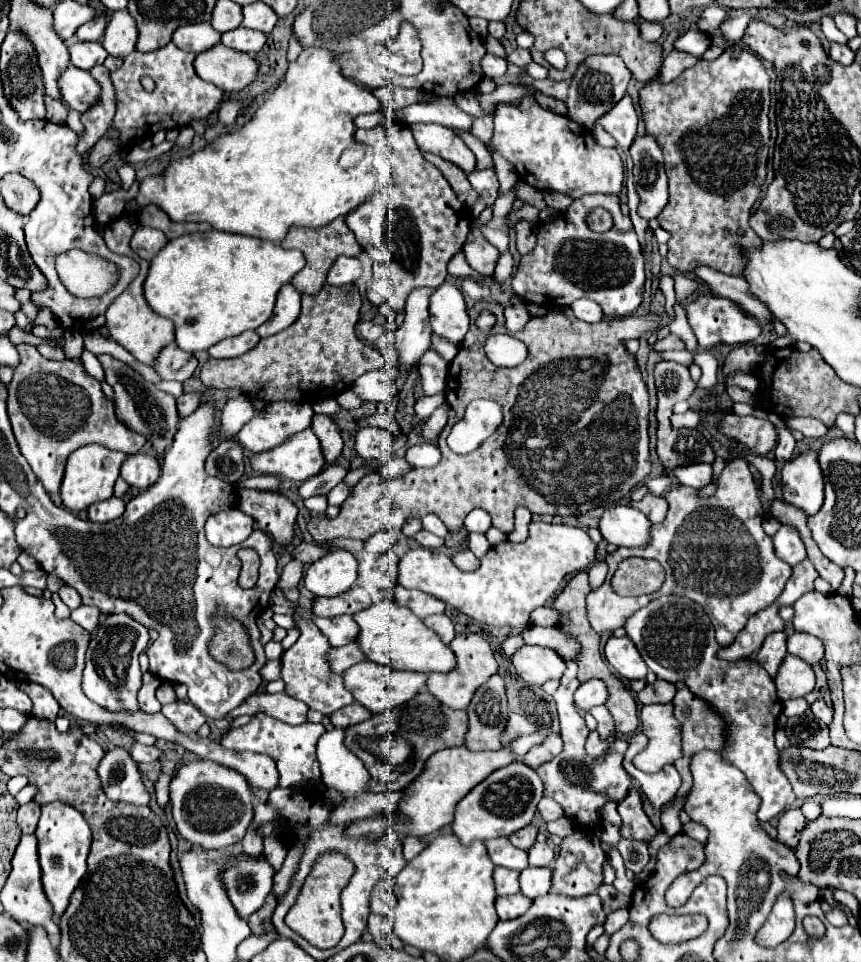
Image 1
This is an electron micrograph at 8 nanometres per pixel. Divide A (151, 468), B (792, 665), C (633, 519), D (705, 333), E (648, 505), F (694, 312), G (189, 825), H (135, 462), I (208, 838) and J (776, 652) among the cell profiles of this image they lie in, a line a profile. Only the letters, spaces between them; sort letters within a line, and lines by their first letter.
A H
B
C
D F
E
G I
J

